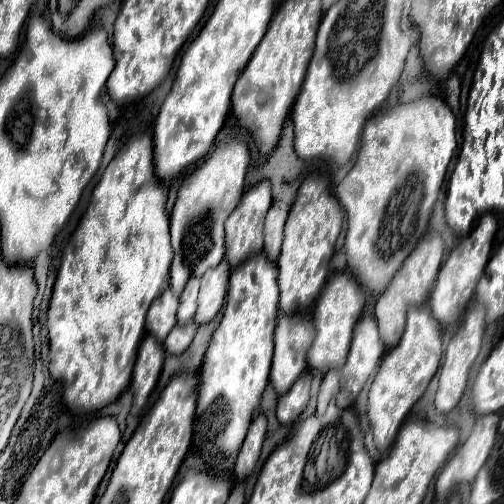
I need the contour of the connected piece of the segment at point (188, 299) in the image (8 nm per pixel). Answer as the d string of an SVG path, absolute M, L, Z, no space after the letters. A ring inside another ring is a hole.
M193 275L183 293L181 293L181 305L177 311L177 323L187 323L195 317L195 309L197 309L197 291L199 291L199 279Z

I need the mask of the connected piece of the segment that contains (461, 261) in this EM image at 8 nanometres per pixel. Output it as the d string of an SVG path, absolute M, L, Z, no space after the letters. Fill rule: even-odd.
M483 215L477 223L477 227L471 231L471 235L467 235L465 239L461 239L455 249L449 253L447 261L443 263L441 271L439 271L439 277L437 277L437 283L435 283L435 289L431 293L431 299L429 299L429 305L431 305L431 313L433 317L441 323L441 325L449 325L449 323L455 323L459 319L459 315L465 311L473 291L475 291L475 285L479 281L479 277L483 275L483 269L489 261L489 253L491 253L491 243L493 243L493 235L497 231L497 221L493 215Z

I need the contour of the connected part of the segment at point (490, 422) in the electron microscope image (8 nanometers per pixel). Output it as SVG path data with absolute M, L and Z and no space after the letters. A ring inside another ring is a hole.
M483 415L477 417L477 423L469 435L469 439L459 447L459 451L447 461L443 471L439 473L435 481L437 497L447 499L451 487L455 483L471 483L483 463L487 461L493 445L495 445L495 435L497 435L497 425L499 425L499 415Z

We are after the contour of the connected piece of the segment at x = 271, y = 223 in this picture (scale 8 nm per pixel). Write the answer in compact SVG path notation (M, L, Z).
M275 201L265 217L265 249L263 249L263 253L271 261L277 261L277 257L279 257L281 243L283 243L283 225L287 221L289 207L291 207L289 203Z

